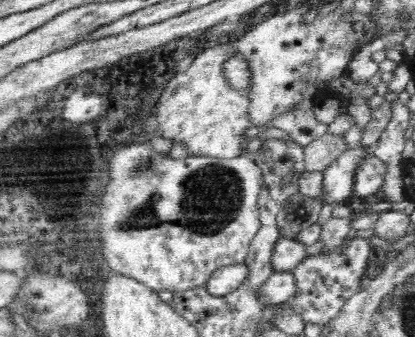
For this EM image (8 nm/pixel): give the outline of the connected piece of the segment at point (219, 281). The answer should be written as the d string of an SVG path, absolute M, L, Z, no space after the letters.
M247 262L232 263L219 268L206 284L207 292L216 297L224 297L240 289L250 277L250 267Z

